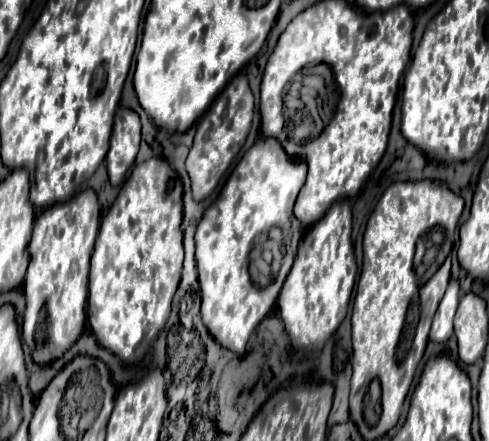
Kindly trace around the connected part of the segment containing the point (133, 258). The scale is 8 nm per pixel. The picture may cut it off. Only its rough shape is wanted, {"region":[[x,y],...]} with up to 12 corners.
{"region":[[134,166],[104,214],[88,322],[138,362],[182,270],[182,184]]}

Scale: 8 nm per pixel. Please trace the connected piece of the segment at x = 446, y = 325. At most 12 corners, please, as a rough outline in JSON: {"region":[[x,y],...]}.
{"region":[[452,278],[436,310],[430,340],[452,336],[460,286]]}

